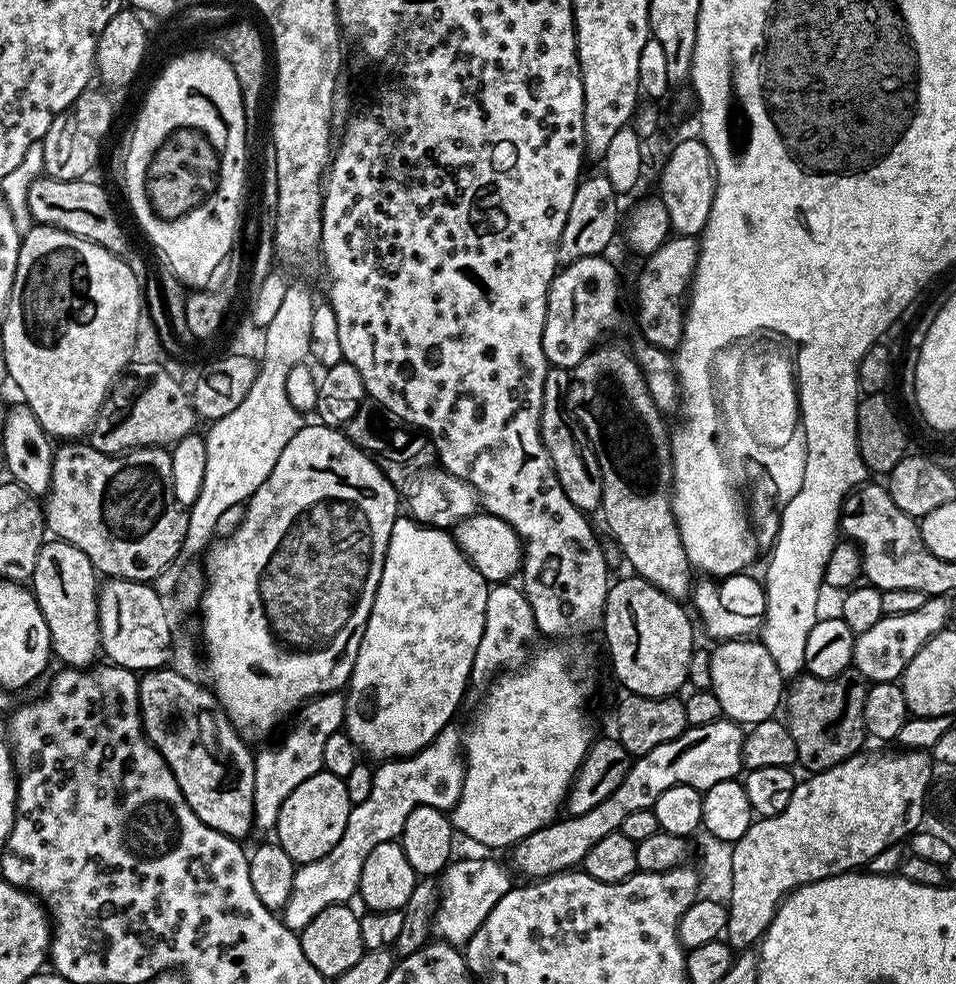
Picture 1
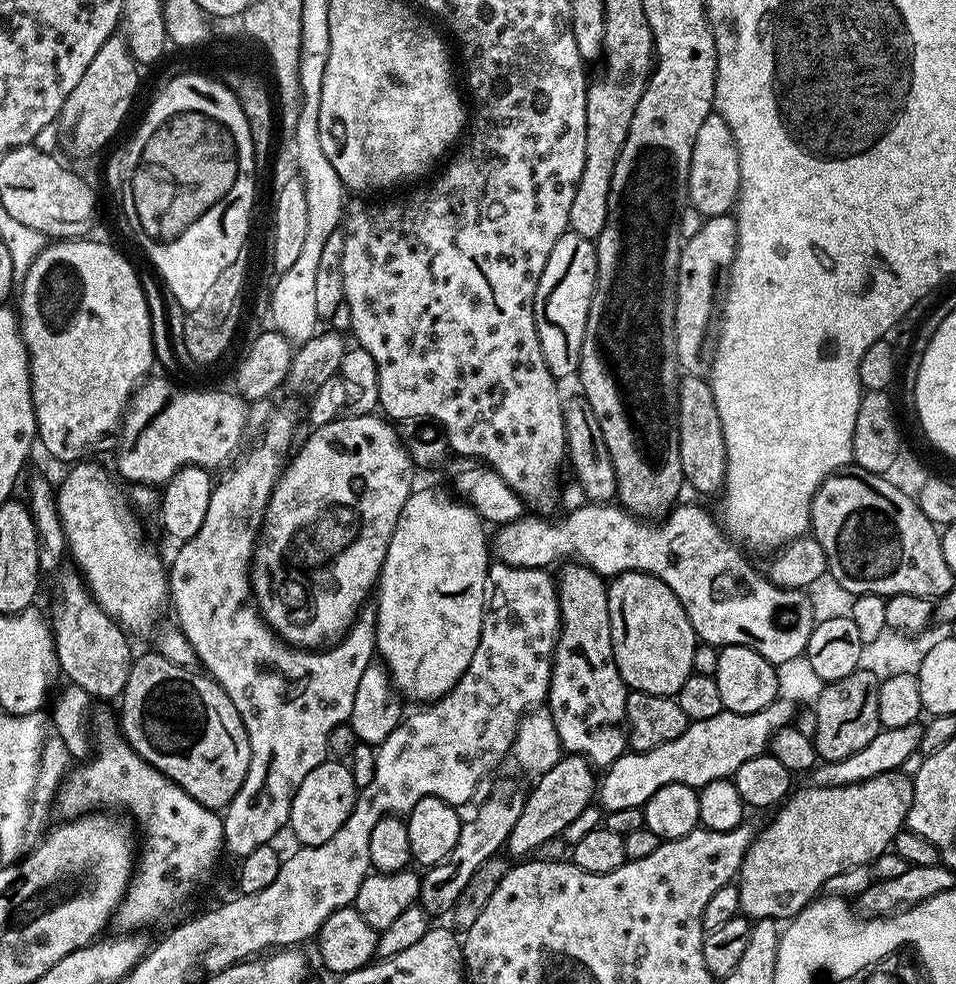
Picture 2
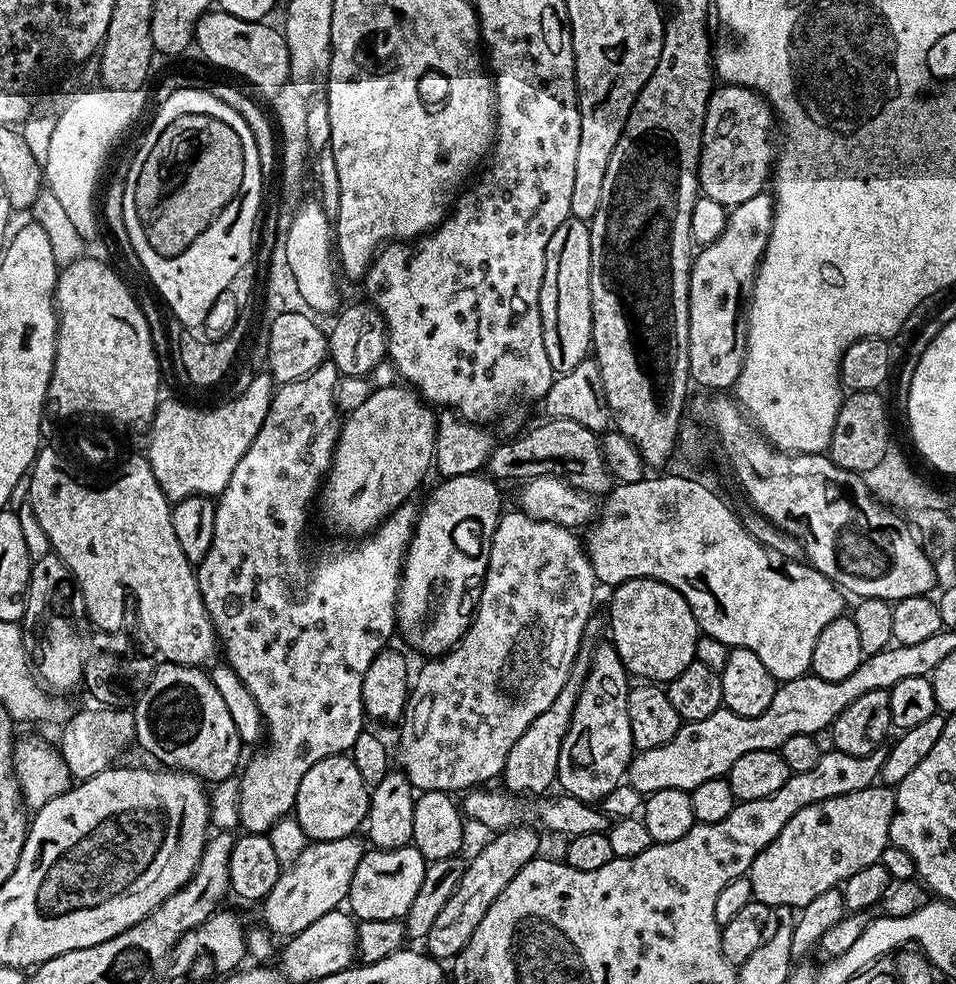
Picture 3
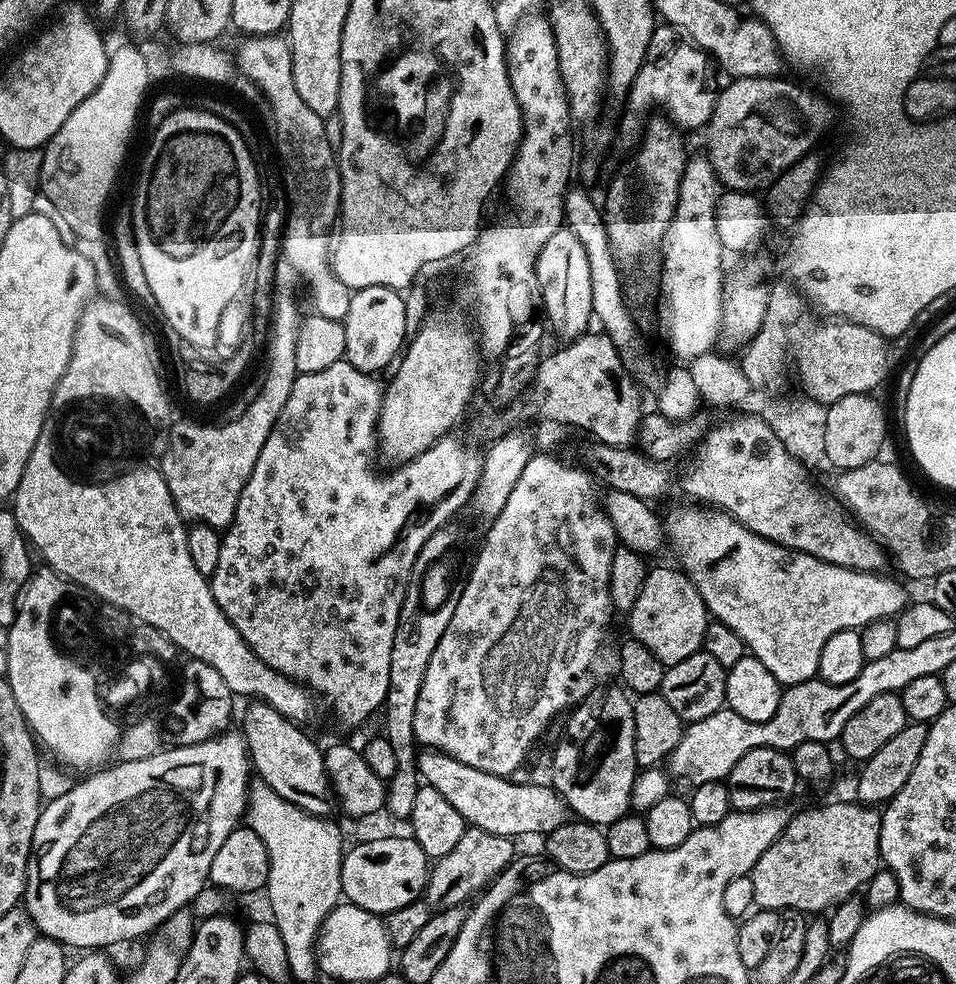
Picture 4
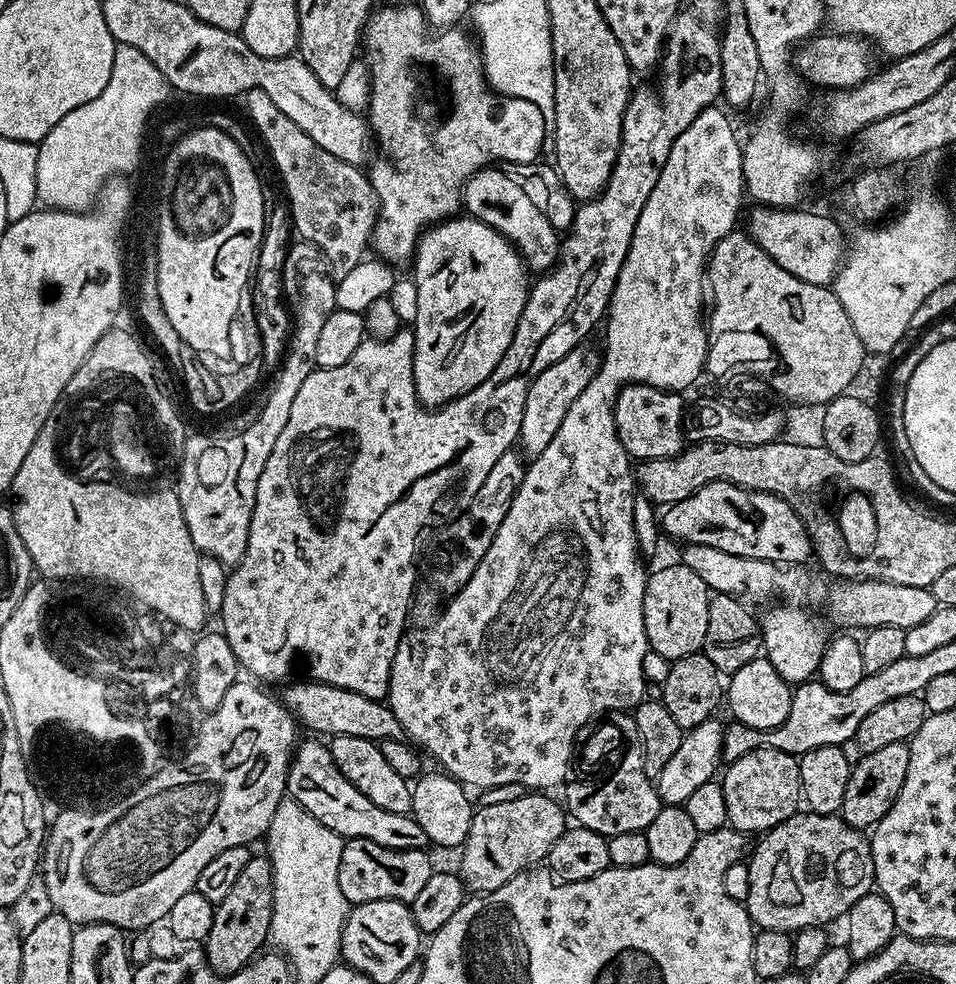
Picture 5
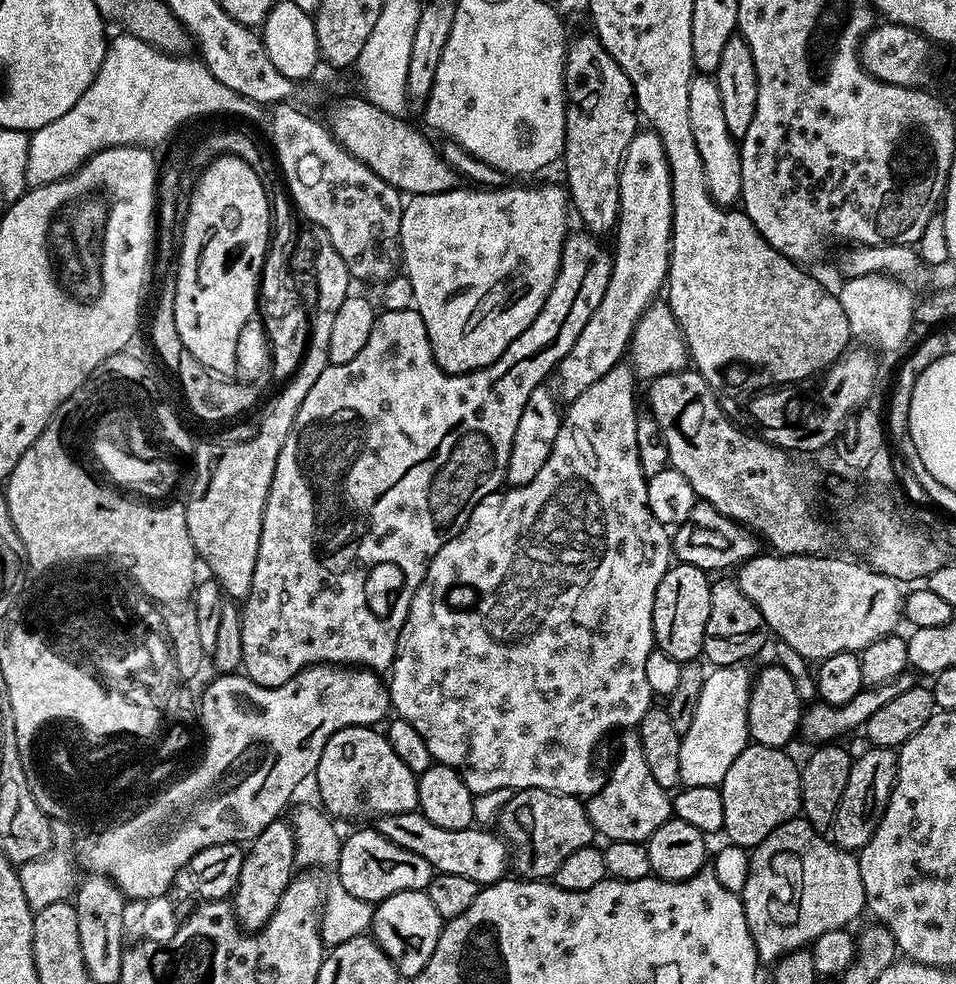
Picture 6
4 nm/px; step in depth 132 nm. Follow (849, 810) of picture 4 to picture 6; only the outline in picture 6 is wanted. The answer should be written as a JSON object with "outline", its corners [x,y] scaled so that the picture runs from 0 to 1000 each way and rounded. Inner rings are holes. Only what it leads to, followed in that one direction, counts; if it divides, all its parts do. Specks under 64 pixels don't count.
{"outline":[[[839,829],[828,830],[810,842],[797,857],[786,863],[785,871],[776,914],[782,944],[796,981],[811,981],[822,968],[848,960],[849,956],[868,945],[887,941],[900,927],[905,926],[907,911],[899,873],[888,863],[870,857]]]}

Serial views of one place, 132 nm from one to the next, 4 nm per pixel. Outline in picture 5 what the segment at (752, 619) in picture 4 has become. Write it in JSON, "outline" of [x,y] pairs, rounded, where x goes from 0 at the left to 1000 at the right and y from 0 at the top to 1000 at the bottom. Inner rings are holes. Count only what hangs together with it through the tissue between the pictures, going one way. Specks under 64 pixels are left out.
{"outline":[[[879,589],[866,602],[866,626],[874,634],[888,634],[891,638],[907,640],[914,636],[939,636],[947,639],[960,636],[973,628],[980,618],[974,598],[939,596],[922,589]],[[816,612],[804,618],[808,619],[800,626],[794,627],[795,649],[801,670],[808,674],[810,681],[814,681],[814,685],[818,685],[823,695],[836,697],[848,692],[858,682],[860,665],[868,649],[867,643],[862,643],[861,636],[844,622],[844,617]]]}

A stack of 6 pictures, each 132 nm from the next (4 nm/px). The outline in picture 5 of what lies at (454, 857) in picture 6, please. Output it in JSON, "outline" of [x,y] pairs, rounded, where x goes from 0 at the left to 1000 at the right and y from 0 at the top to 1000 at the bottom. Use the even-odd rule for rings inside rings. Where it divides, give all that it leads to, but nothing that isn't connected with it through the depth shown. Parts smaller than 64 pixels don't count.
{"outline":[[[315,751],[303,768],[301,777],[300,808],[310,813],[316,823],[322,824],[339,839],[359,852],[371,852],[395,856],[395,860],[404,860],[412,864],[449,861],[441,839],[430,827],[412,827],[412,823],[400,823],[400,819],[391,819],[379,803],[371,801],[354,783],[347,769],[347,761],[338,751]]]}

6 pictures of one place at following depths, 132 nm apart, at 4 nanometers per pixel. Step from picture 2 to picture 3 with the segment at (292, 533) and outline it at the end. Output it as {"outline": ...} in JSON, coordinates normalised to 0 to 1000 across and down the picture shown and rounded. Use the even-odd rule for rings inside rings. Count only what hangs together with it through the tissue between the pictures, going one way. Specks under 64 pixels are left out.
{"outline":[[[414,388],[406,394],[392,395],[379,413],[359,424],[347,473],[343,475],[333,504],[335,524],[345,540],[364,545],[360,547],[380,547],[392,541],[413,516],[432,507],[431,499],[442,490],[448,476],[450,480],[454,472],[456,425],[457,420],[432,395]]]}

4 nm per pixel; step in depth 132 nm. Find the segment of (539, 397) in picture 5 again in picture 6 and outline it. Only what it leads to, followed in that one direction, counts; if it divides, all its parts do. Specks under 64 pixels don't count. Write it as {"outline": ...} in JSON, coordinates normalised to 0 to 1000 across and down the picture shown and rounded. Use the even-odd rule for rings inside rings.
{"outline":[[[681,132],[666,133],[653,158],[653,168],[649,171],[649,223],[644,225],[643,240],[644,256],[642,252],[634,299],[630,299],[630,307],[617,319],[617,327],[609,331],[605,348],[596,352],[579,378],[579,394],[590,409],[613,400],[630,380],[654,365],[669,320],[687,304],[686,296],[696,292],[699,283],[699,260],[703,256],[703,182],[692,140]]]}

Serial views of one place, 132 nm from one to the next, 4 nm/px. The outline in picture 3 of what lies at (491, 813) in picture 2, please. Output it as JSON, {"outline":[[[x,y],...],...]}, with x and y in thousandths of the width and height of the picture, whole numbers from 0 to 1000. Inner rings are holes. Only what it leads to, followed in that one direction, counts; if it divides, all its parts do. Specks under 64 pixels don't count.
{"outline":[[[621,624],[613,632],[610,640],[610,648],[607,650],[606,663],[598,674],[596,685],[579,713],[572,718],[550,740],[546,749],[533,760],[530,766],[527,783],[525,786],[526,800],[535,805],[536,808],[549,811],[548,809],[567,809],[577,797],[581,798],[584,768],[587,766],[588,751],[592,748],[592,742],[595,741],[596,730],[599,729],[600,717],[604,716],[605,705],[612,695],[613,686],[617,681],[617,674],[620,672],[621,661],[629,653],[629,644],[634,640],[634,630],[631,625]]]}

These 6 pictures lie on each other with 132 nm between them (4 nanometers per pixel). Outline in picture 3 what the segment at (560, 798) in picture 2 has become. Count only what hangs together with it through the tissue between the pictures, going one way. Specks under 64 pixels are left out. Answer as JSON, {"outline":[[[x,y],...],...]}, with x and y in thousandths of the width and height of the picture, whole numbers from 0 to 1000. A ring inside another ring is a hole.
{"outline":[[[537,839],[518,847],[514,851],[516,854],[494,875],[491,873],[486,877],[485,887],[475,909],[467,913],[467,921],[462,921],[458,933],[454,933],[454,941],[450,941],[450,949],[441,956],[447,971],[452,975],[469,978],[476,974],[485,964],[487,957],[492,957],[496,945],[500,945],[500,937],[508,933],[508,925],[517,921],[517,913],[521,913],[521,909],[533,900],[533,892],[538,892],[546,880],[562,873],[566,847],[560,840],[548,840]]]}

